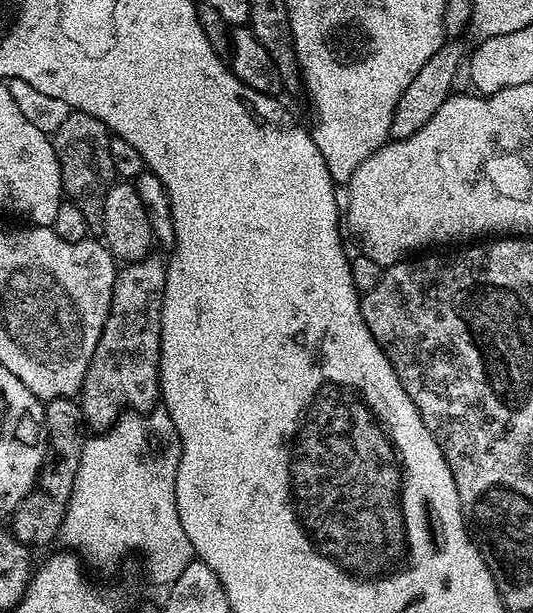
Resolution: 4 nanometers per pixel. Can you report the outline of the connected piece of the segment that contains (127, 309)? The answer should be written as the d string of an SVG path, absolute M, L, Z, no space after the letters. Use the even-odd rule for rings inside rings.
M150 253L144 259L137 263L124 264L118 270L117 280L111 293L111 309L107 321L103 325L103 333L99 337L99 345L95 345L95 353L91 365L85 374L85 380L79 392L79 406L81 409L81 418L86 424L93 426L94 432L100 433L110 427L116 419L121 418L123 413L144 413L152 411L158 406L161 398L161 378L159 377L159 361L161 360L161 310L163 309L163 297L165 296L165 269L167 263L164 258L160 259L156 253Z

